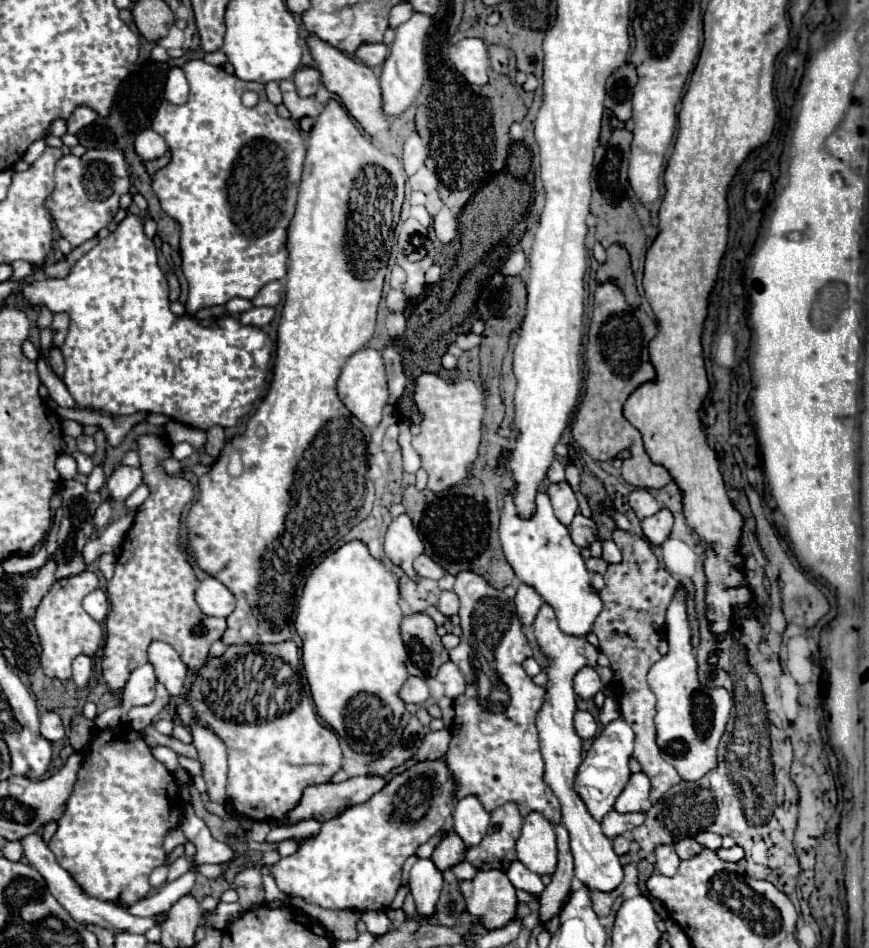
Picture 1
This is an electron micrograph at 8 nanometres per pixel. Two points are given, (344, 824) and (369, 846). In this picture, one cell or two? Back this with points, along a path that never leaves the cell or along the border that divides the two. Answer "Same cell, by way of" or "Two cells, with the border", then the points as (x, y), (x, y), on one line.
Same cell, by way of (345, 821), (361, 823), (373, 830)

